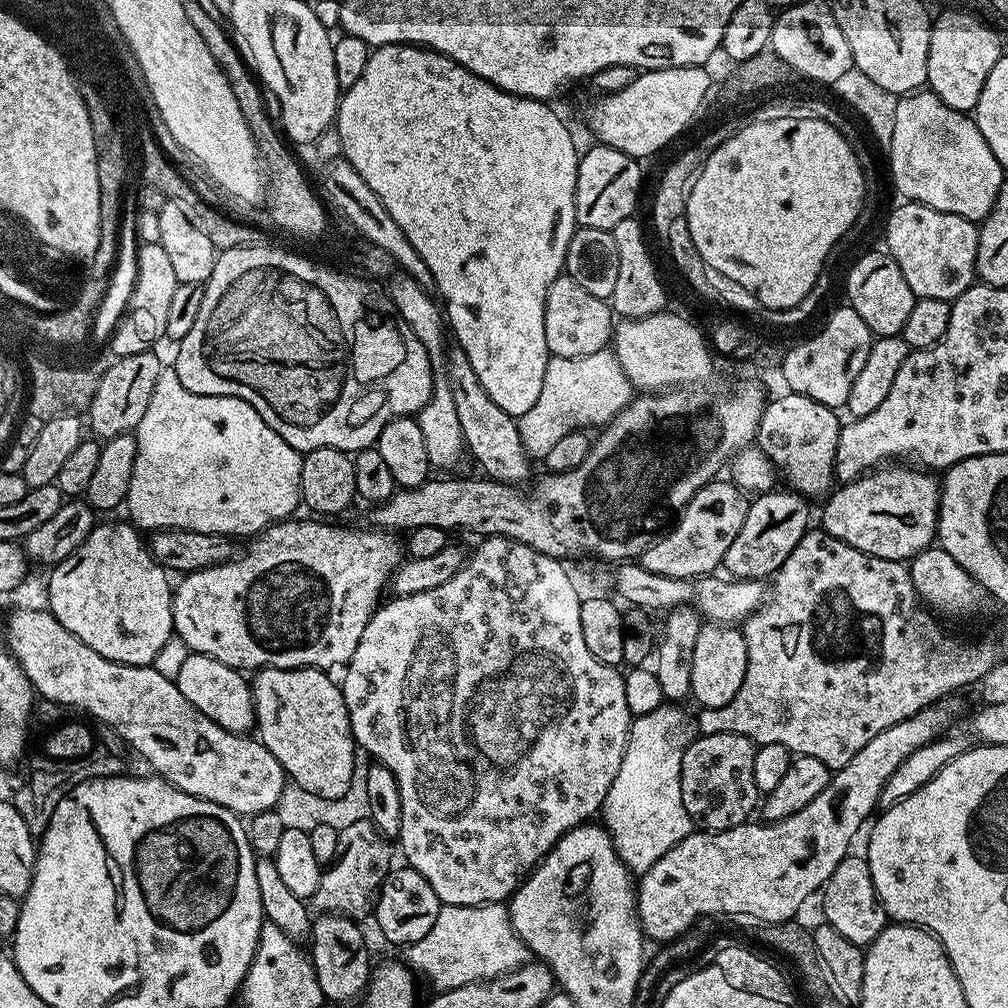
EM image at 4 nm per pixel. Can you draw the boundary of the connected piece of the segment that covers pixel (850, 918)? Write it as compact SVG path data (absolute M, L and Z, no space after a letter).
M850 854L845 860L838 862L834 874L830 874L830 878L824 883L822 889L823 919L830 926L834 926L834 930L838 930L838 934L850 938L850 942L867 946L874 938L878 938L878 934L886 926L886 913L874 890L867 859L863 855L856 855Z

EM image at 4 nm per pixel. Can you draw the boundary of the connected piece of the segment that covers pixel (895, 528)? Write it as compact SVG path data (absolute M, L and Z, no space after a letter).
M880 466L865 472L857 480L841 483L827 497L828 505L824 508L823 531L834 538L854 546L871 556L887 560L911 561L923 548L929 547L936 540L936 515L940 509L940 484L937 477L912 466Z

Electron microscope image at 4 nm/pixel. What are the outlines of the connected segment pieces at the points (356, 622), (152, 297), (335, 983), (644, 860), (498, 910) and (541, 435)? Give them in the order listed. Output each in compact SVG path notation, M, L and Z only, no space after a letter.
M289 518L286 520L279 521L274 524L268 525L267 528L264 529L263 532L259 533L251 541L252 544L248 549L241 551L239 555L235 558L227 560L225 564L219 564L218 566L210 566L209 568L203 568L202 570L198 570L197 572L189 572L187 575L183 577L184 580L179 585L178 583L175 585L174 591L172 593L172 627L174 629L175 635L178 635L182 638L182 642L186 642L186 646L188 647L189 653L201 652L202 654L206 654L210 658L214 658L218 662L222 662L226 666L230 666L231 668L237 670L249 670L248 668L252 668L251 670L259 670L261 668L318 668L321 670L333 670L332 668L339 669L341 666L347 665L348 659L354 654L354 650L358 650L358 642L362 638L362 630L366 630L366 622L372 616L372 613L376 611L378 605L381 603L382 597L380 597L380 591L383 588L386 588L386 585L391 581L393 572L396 571L397 568L400 567L402 563L402 544L400 544L395 535L387 530L377 530L375 527L367 526L368 528L339 528L336 525L336 522L325 522L320 518L308 518L312 520L296 520L297 518Z
M141 243L136 252L136 285L132 288L132 301L128 304L128 313L124 321L116 328L110 340L110 346L118 357L139 354L155 349L159 340L165 339L166 317L170 315L170 302L174 298L177 283L174 278L174 266L162 250L160 243Z
M320 914L312 921L310 959L316 971L318 984L325 1001L344 1004L347 1000L359 1001L368 987L370 963L368 948L364 945L364 932L351 916Z
M664 701L652 712L633 717L628 728L626 750L622 763L611 783L600 811L604 827L611 834L615 850L628 870L643 875L667 850L677 845L694 830L692 819L682 803L681 764L682 754L700 735L699 719L684 712L679 703Z
M503 903L479 904L478 906L454 906L441 904L430 934L414 946L416 952L411 963L417 969L442 968L444 976L454 986L475 984L493 980L513 972L529 963L530 953L522 938L514 930L508 917L508 909Z
M611 347L598 350L598 354L586 354L578 358L566 358L565 356L552 356L546 366L546 378L542 378L542 390L538 394L538 402L530 406L526 414L518 417L520 437L529 457L543 458L550 454L550 449L565 436L577 430L591 429L591 424L603 426L609 424L625 406L634 398L633 384L626 376Z

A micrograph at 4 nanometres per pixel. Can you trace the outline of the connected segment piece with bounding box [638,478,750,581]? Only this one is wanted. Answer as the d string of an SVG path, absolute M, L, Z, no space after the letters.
M731 479L711 480L702 486L702 490L698 490L698 494L694 494L672 527L638 557L638 562L654 574L679 580L691 581L715 573L723 565L726 550L730 550L730 542L738 538L742 522L746 522L749 503L749 497Z

